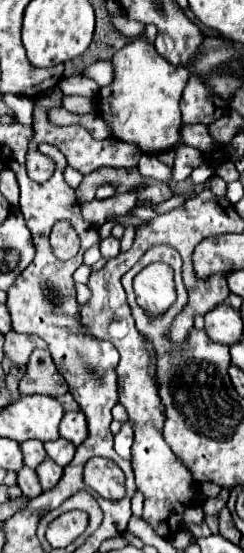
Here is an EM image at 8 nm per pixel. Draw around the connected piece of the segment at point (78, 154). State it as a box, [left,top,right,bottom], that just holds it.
[34,86,142,174]

